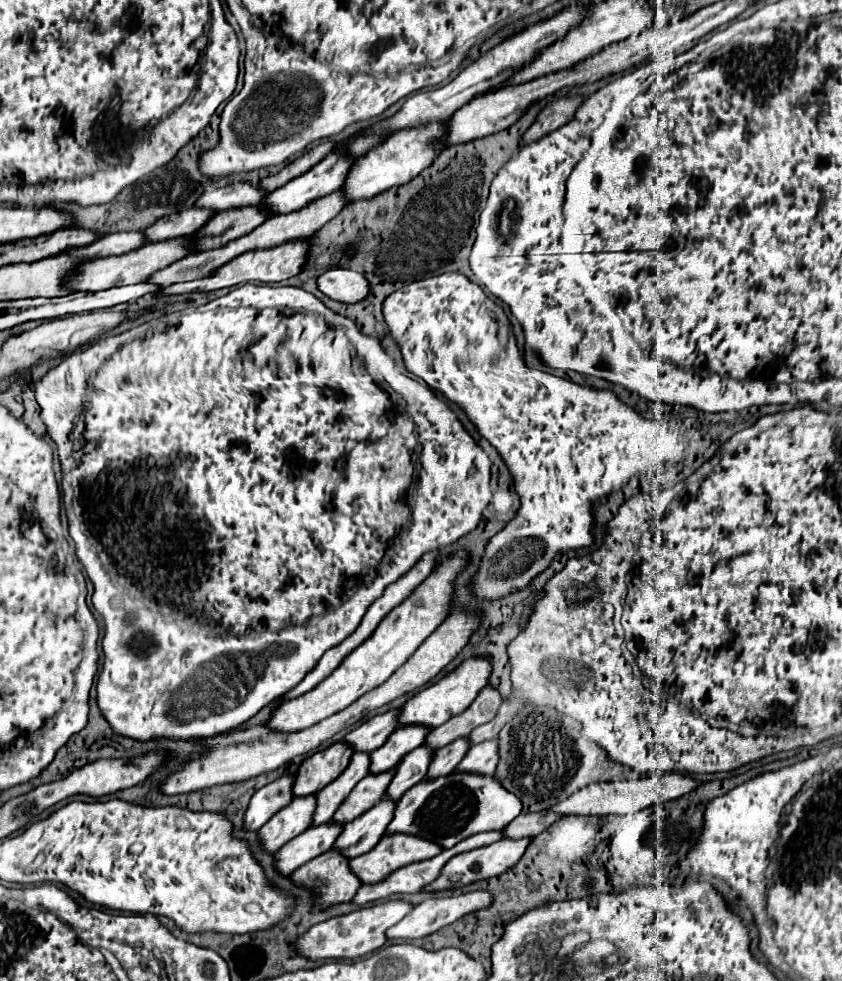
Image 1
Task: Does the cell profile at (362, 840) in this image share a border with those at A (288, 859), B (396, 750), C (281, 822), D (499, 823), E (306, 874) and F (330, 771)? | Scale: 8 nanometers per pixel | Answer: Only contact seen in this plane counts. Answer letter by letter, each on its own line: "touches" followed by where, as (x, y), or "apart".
A: touches (338, 836)
B: apart
C: apart
D: touches (392, 817)
E: touches (341, 853)
F: apart

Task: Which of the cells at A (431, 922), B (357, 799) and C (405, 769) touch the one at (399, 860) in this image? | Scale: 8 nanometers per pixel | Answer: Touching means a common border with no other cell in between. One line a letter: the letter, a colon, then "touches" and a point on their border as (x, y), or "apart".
A: apart
B: apart
C: apart

